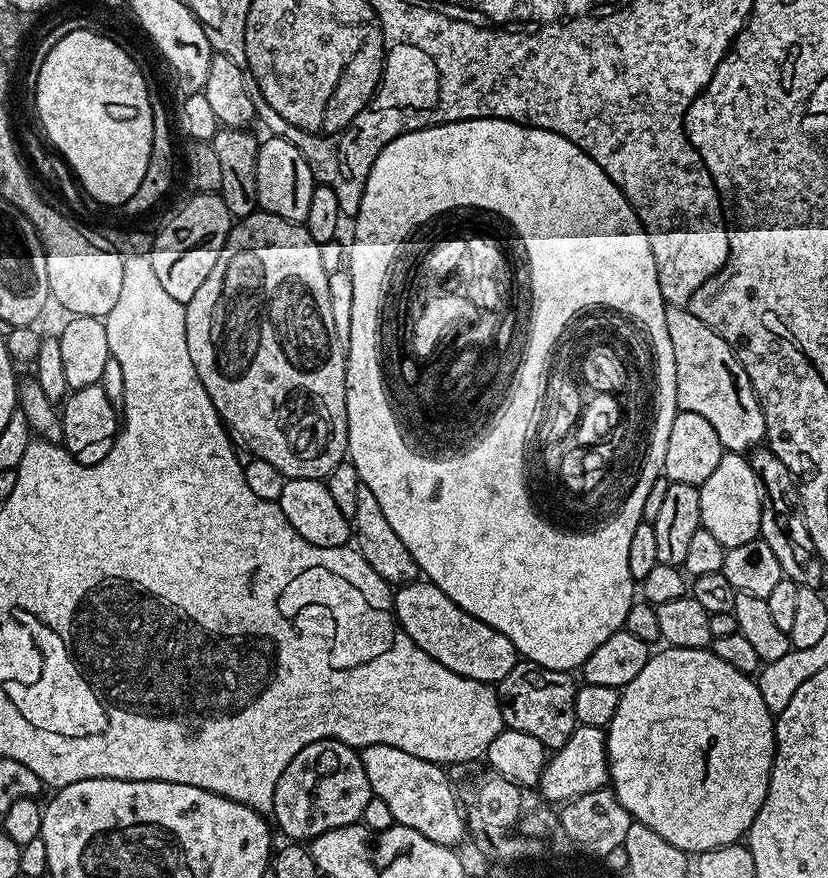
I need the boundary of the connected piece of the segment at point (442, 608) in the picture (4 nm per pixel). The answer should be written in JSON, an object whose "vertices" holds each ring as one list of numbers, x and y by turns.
{"vertices":[[413,582,397,587,394,592,394,611,404,633,426,655,466,678,495,685,496,680,504,680,511,674,512,667,518,661,517,650,510,638,462,610,437,584]]}

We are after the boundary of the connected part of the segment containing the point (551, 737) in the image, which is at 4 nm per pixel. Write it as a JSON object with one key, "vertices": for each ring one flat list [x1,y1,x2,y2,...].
{"vertices":[[533,667,532,672,528,672,521,678,520,693,517,696,512,696,506,700,509,709,516,708,516,713,511,713,511,723,518,730,522,730,522,734,534,734,534,738,538,738,545,746,545,749,555,750,561,748,570,738,570,734,578,726,576,719,576,690,578,687,577,681,572,681,573,678,567,672,559,672,558,670,549,670,549,668]]}

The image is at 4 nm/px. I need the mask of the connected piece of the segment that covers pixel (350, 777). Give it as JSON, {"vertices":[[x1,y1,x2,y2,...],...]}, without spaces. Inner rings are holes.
{"vertices":[[315,740,309,744,302,745,298,751,290,758,288,764,282,770,282,774,278,778,278,782,274,786,274,798,272,799,271,815,276,816,276,820,280,823,280,828,285,832,285,837,291,838,296,842,306,842,318,834,330,830,331,828,345,828,347,824,355,824,360,820,360,812,366,806,366,802,371,800,373,792,367,782,367,774,364,769,362,759,359,755,356,756,357,749,351,744,344,743,343,740]]}

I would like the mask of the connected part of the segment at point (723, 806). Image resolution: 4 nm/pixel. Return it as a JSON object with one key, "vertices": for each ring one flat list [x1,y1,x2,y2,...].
{"vertices":[[668,646,663,650,665,652,660,652,657,656,656,653,649,655,646,666,642,666,642,670,638,670,638,678,634,678,629,684,624,685,620,694,620,701,618,702,618,710,614,714,612,721,606,725,606,735,608,737,608,762,610,765,611,775,613,777,621,776,621,778,624,779,638,795,640,795,640,800,644,803,645,810,657,820,655,823,659,825,665,833,673,834,672,832,677,832,678,835,684,836,685,841,683,840,683,843,687,845,689,849,696,848,695,850,703,850,705,848,716,847,719,844,735,844,745,835,745,833,747,833,748,827,750,827,754,822,754,818,758,814,758,810,766,798,766,790,768,789,768,783,770,782,770,774,772,773,772,760,776,756,776,726,774,723,774,714,769,710,767,702,764,701,764,695,760,692,759,683,757,683,753,677,751,680,751,678,748,677,751,675,749,675,745,669,735,668,728,660,718,658,708,648,673,648]]}

